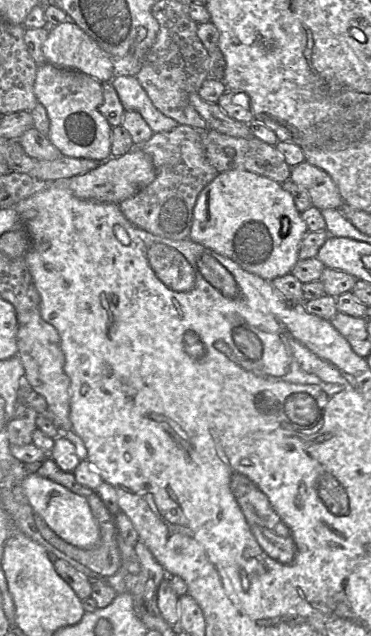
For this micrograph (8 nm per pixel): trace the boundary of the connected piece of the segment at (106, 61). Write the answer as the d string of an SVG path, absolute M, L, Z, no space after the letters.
M68 19L56 26L48 26L49 34L42 45L47 62L67 69L86 73L101 83L114 79L112 57L97 42L82 30L73 20Z

